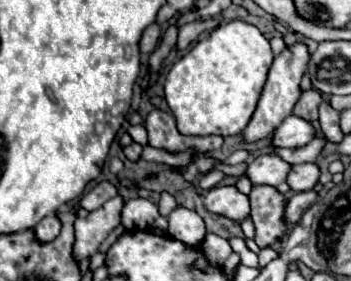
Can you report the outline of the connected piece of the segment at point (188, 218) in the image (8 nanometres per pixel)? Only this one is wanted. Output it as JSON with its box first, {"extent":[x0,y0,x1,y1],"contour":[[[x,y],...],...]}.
{"extent":[167,207,207,247],"contour":[[[177,207],[175,211],[171,211],[167,219],[169,219],[169,235],[173,239],[179,239],[193,247],[199,247],[203,243],[207,231],[205,231],[203,219],[195,211]]]}

